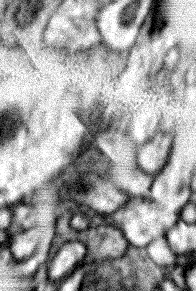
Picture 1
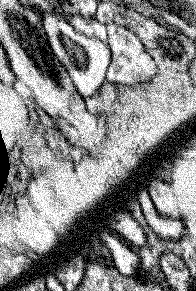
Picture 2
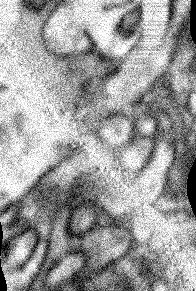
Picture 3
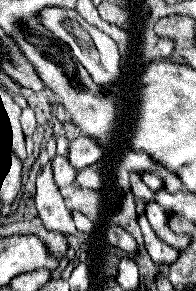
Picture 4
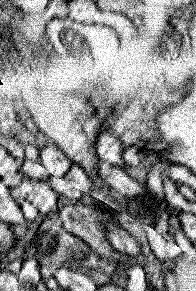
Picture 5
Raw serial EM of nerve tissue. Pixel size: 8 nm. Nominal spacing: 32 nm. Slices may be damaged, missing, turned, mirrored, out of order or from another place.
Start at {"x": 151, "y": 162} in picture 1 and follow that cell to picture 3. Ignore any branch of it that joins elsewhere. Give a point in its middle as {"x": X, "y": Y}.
{"x": 132, "y": 159}

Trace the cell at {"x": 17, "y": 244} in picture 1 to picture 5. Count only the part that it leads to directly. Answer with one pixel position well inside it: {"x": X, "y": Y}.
{"x": 194, "y": 227}

